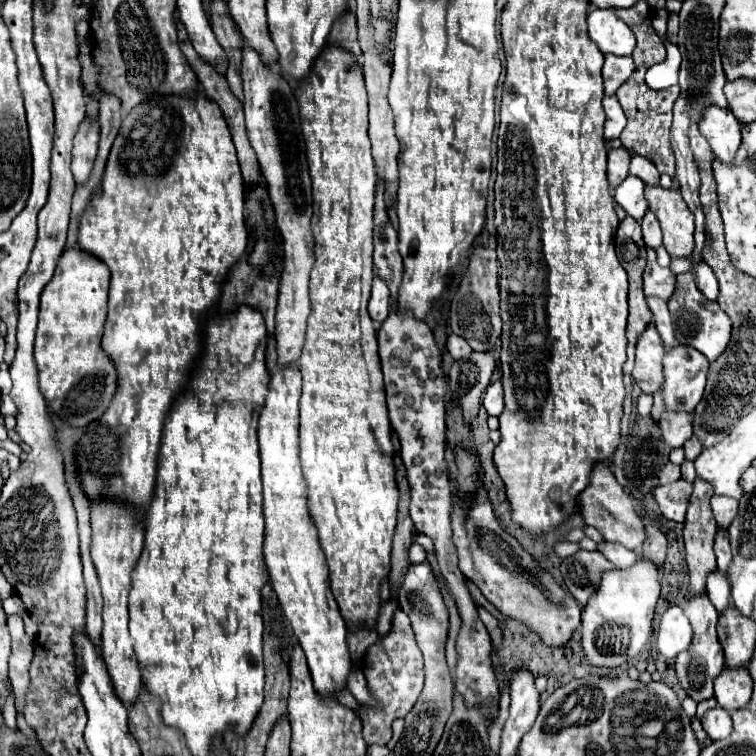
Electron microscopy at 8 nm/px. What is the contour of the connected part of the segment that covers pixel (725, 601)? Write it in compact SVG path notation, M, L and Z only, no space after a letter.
M719 570L711 572L711 576L707 578L707 596L709 596L711 604L717 608L719 614L721 614L721 612L731 604L729 580L727 580L725 576L721 576Z

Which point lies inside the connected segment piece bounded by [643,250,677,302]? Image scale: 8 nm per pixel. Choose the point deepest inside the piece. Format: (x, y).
(659, 282)

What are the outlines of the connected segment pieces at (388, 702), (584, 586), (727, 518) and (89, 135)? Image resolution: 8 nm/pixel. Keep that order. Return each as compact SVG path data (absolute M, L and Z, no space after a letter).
M397 610L393 616L391 632L367 650L363 672L371 694L381 702L381 710L361 706L361 710L365 712L363 738L367 744L387 744L391 740L391 722L395 718L405 718L405 714L409 714L423 690L423 654L415 644L411 622L401 610Z
M579 550L577 554L563 558L561 562L561 574L565 586L581 606L585 606L591 594L597 590L601 574L605 570L615 570L615 566L601 552Z
M714 495L710 505L719 528L729 528L729 524L737 516L739 501L735 498Z
M83 120L79 126L79 132L73 142L73 162L71 172L77 184L87 182L93 170L93 162L97 156L97 144L99 144L99 124L91 120Z

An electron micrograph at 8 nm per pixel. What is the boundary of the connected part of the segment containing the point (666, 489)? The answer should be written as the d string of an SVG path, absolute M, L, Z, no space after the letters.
M679 478L673 484L657 486L653 490L653 496L655 496L655 500L657 500L659 508L661 508L661 514L667 520L683 522L687 506L689 506L691 492L693 492L693 484L687 482L687 480L683 480L683 478Z

